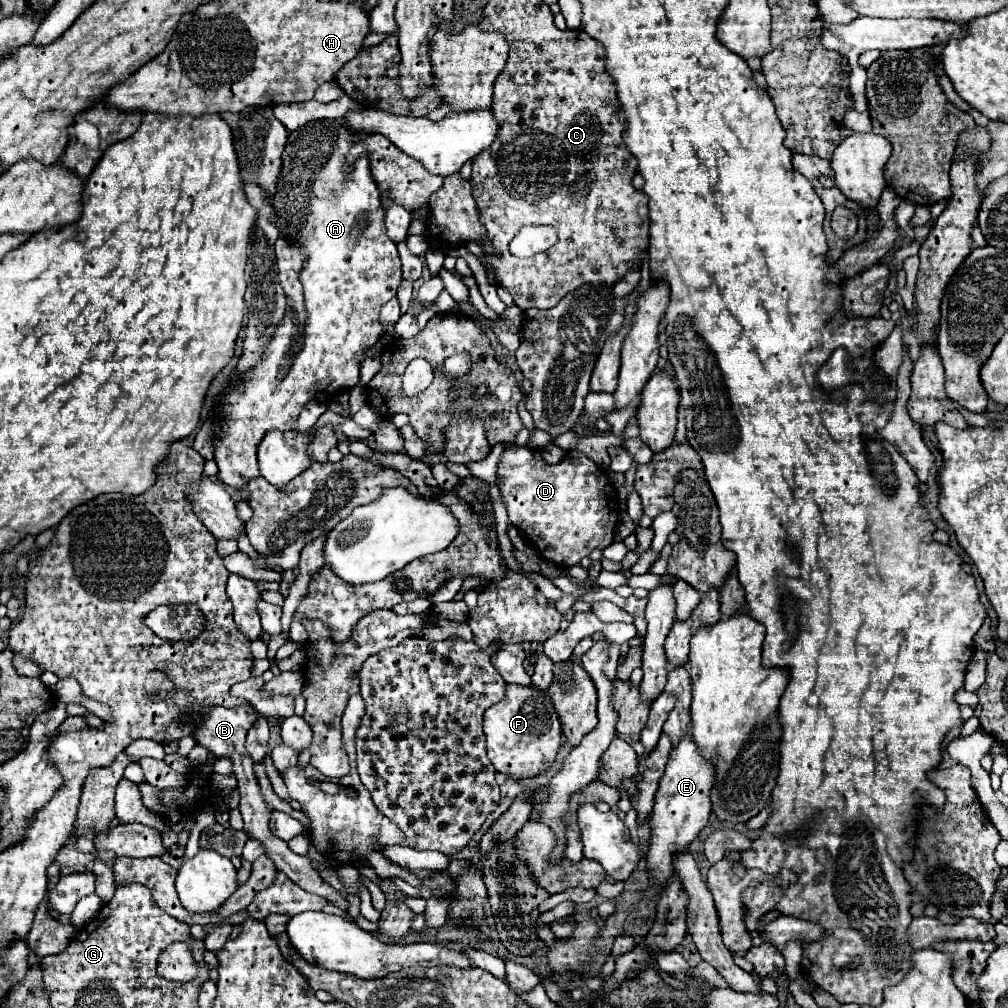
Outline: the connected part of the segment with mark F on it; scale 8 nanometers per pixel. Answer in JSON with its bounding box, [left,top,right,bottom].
[485,684,561,778]

